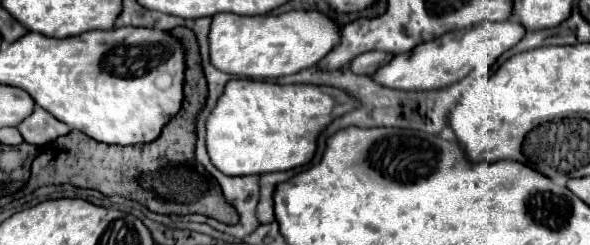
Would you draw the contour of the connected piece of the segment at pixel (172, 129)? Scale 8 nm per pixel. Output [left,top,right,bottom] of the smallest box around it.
[27,26,239,224]

